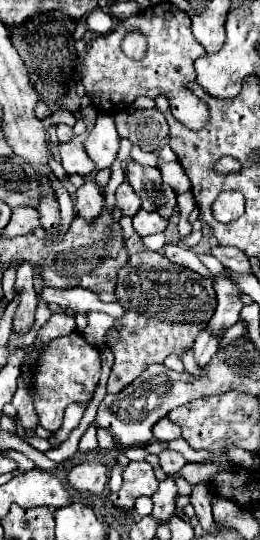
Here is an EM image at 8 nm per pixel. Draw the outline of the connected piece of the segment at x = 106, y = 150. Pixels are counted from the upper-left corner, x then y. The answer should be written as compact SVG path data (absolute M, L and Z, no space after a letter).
M98 115L96 125L92 127L92 131L88 133L88 137L84 141L84 149L86 149L88 157L94 161L94 165L98 169L106 169L114 163L118 145L120 145L120 137L116 133L112 117Z

